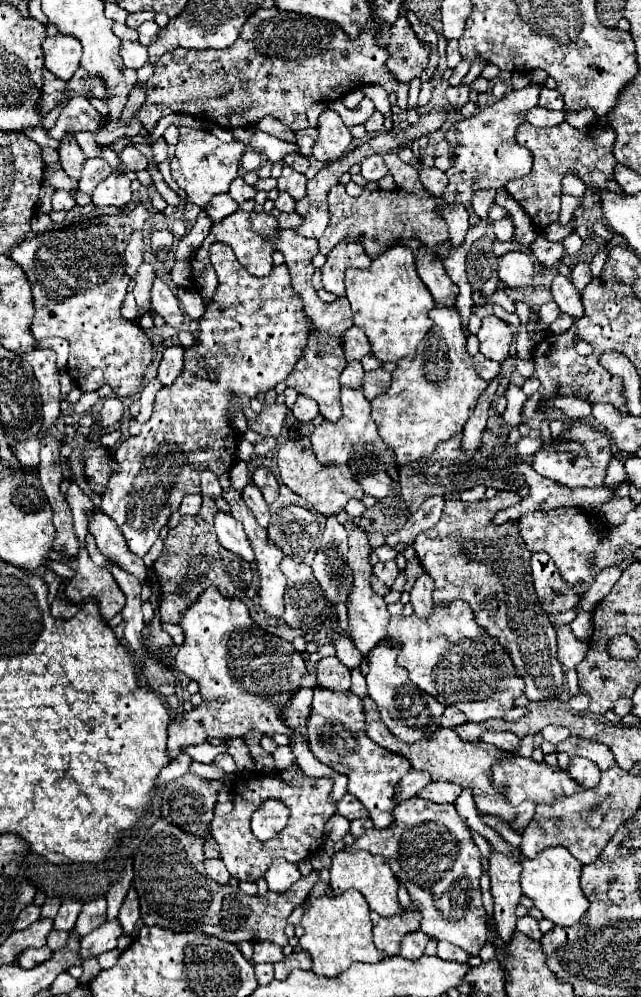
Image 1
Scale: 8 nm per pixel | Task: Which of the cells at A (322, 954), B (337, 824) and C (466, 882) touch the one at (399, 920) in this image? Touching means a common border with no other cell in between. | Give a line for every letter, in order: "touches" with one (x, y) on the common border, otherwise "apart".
A: touches (372, 936)
B: apart
C: touches (421, 919)

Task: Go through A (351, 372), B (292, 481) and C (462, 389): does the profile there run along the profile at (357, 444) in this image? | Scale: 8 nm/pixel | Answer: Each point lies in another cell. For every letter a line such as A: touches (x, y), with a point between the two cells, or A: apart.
A: touches (351, 388)
B: touches (313, 451)
C: touches (380, 436)

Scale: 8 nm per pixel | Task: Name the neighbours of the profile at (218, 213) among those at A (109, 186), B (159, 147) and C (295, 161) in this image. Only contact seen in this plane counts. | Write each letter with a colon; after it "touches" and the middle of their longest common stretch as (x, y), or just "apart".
A: apart
B: apart
C: apart

